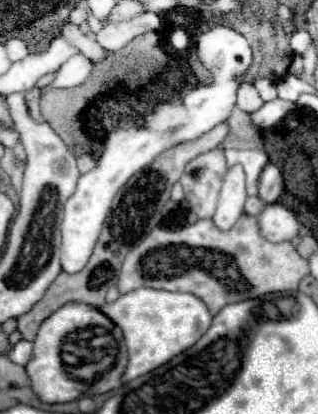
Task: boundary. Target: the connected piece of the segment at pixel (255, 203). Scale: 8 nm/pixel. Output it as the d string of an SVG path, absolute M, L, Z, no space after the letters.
M249 196L249 198L245 200L245 214L257 216L263 208L265 208L265 202L263 202L259 196Z

